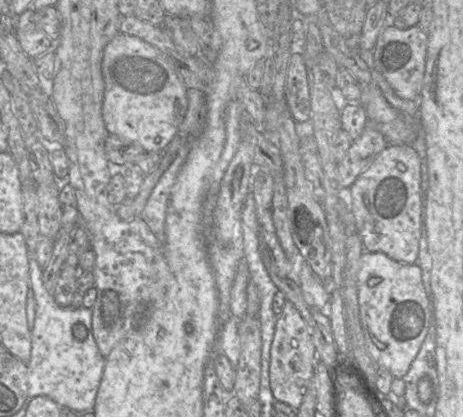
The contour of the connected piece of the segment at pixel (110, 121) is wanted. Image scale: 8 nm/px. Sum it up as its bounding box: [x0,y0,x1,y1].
[101,33,188,152]

